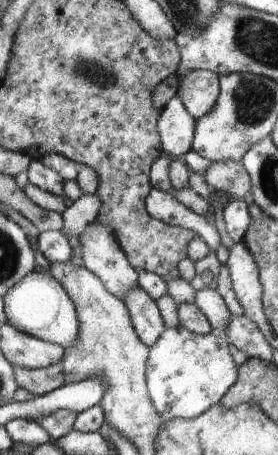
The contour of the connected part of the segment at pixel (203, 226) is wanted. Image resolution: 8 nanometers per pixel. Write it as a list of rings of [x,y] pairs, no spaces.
[[[152,189],[144,204],[152,218],[161,220],[170,226],[177,226],[190,230],[190,232],[196,232],[214,252],[217,252],[219,246],[222,245],[220,234],[213,222],[208,222],[203,216],[198,216],[192,210],[188,210],[184,204],[180,204],[168,192]]]

